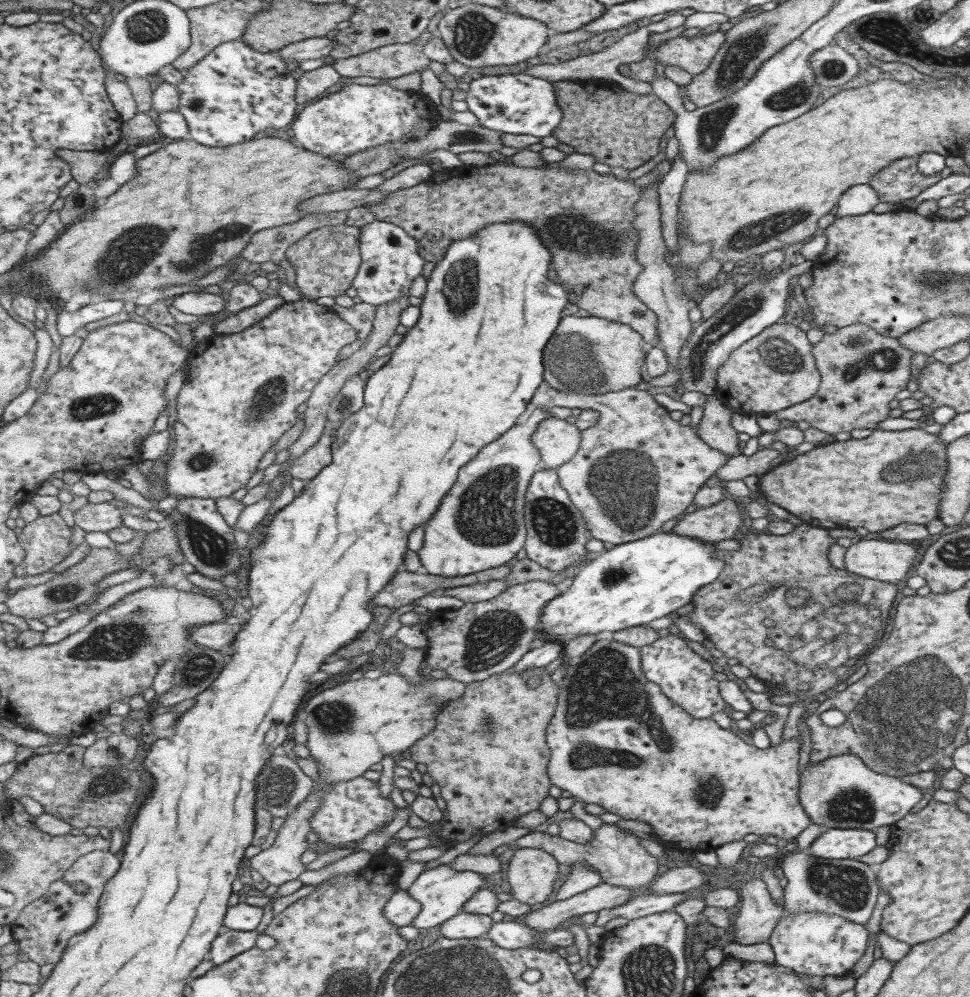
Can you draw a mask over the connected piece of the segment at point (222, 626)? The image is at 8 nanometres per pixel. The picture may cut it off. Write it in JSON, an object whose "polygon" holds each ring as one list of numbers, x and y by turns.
{"polygon":[[223,620,193,627,190,630,190,637,197,645,227,654,231,652,231,644,237,640,236,636,241,629,241,625,227,624]]}

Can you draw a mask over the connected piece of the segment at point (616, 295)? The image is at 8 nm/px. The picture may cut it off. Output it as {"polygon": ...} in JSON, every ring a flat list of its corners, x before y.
{"polygon":[[513,164,463,166,437,173,435,178,427,183,390,192,379,203,369,204,367,208,375,216,375,220,392,222,416,238,422,255,434,264,444,259,451,243,477,234,485,224,501,223,505,220,523,220,527,224,533,224,539,236,543,236,543,244,551,248,553,258,550,260,550,268,557,272,559,285,577,292,581,286,581,300,576,305,578,308,586,310,590,316,631,327,643,342,655,342,658,340,656,316,631,292,634,280,641,272,640,264,634,255,638,236,632,227,632,218,636,213,635,201,642,191,642,186,637,187,631,181,619,181,610,173,599,175,591,169,548,169,545,166,519,167]]}

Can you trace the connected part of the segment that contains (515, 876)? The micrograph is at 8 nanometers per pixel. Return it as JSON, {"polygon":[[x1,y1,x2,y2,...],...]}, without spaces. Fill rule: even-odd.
{"polygon":[[519,848,505,867,510,895,526,905,547,900,553,892,558,862,550,853,535,848]]}

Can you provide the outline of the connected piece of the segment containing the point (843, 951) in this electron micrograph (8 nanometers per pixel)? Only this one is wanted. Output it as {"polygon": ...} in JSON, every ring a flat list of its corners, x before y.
{"polygon":[[774,870,761,872,761,881,765,884,771,899,781,908,781,919,768,938,768,944,774,952,774,962,790,971,812,976,850,976,851,968,863,956,867,948,867,930,863,925,855,924,837,915,819,912,805,912,791,915,783,907,783,889,779,886,779,876]]}

